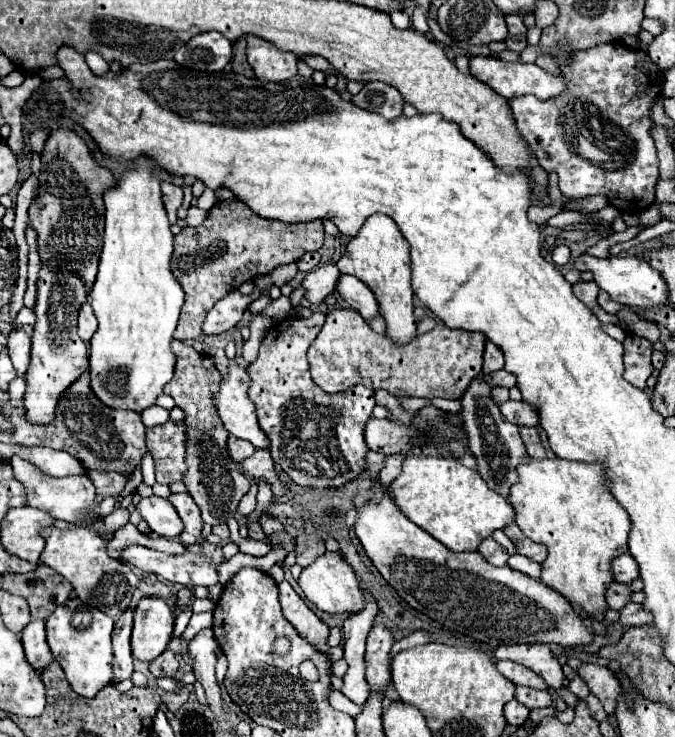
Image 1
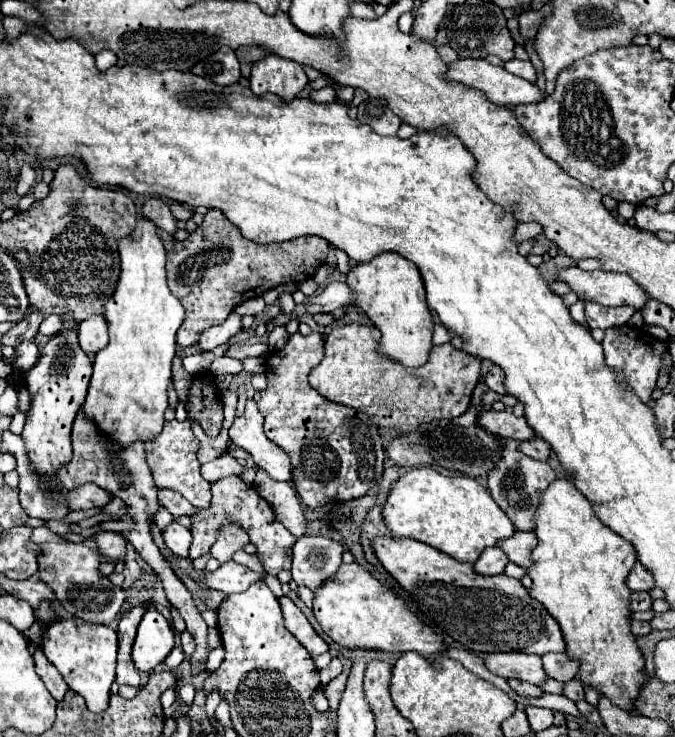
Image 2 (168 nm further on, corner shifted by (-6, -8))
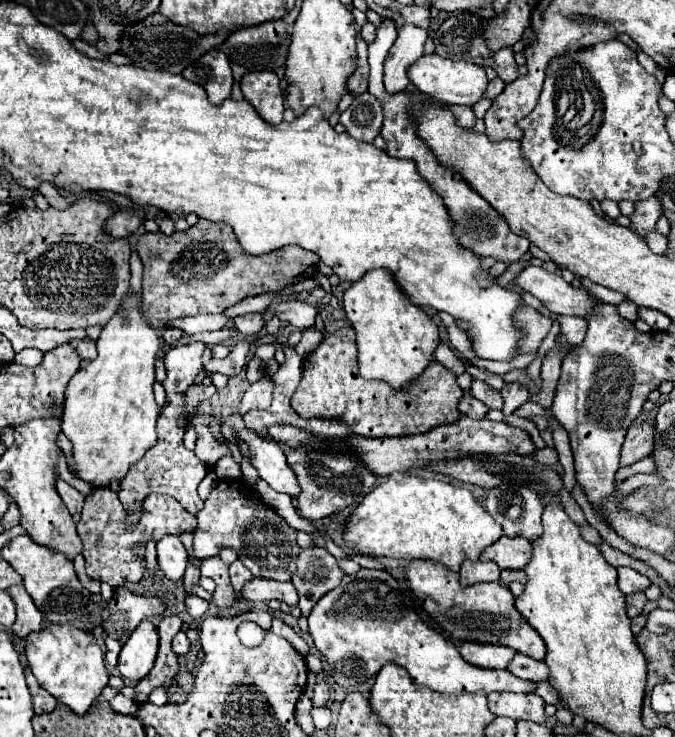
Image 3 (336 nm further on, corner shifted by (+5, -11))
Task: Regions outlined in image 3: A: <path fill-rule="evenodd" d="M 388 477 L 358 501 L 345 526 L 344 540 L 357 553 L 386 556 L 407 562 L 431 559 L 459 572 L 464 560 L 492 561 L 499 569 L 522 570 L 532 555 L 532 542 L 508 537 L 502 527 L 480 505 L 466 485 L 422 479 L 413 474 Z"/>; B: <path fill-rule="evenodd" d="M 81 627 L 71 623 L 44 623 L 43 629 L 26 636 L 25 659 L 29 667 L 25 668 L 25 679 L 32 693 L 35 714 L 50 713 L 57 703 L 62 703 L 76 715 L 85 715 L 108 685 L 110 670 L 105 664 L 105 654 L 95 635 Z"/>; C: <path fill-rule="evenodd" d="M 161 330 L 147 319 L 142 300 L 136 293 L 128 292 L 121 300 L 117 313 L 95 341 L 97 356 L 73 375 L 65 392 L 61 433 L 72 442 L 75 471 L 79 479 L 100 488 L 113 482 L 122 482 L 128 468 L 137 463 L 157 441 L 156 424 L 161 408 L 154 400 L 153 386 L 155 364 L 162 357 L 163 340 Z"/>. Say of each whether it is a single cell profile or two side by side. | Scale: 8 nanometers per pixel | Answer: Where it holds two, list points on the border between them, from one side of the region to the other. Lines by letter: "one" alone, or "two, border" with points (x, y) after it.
A: two, border (503, 536), (488, 545), (480, 553), (479, 559)
B: two, border (29, 667), (37, 681), (59, 702)
C: one

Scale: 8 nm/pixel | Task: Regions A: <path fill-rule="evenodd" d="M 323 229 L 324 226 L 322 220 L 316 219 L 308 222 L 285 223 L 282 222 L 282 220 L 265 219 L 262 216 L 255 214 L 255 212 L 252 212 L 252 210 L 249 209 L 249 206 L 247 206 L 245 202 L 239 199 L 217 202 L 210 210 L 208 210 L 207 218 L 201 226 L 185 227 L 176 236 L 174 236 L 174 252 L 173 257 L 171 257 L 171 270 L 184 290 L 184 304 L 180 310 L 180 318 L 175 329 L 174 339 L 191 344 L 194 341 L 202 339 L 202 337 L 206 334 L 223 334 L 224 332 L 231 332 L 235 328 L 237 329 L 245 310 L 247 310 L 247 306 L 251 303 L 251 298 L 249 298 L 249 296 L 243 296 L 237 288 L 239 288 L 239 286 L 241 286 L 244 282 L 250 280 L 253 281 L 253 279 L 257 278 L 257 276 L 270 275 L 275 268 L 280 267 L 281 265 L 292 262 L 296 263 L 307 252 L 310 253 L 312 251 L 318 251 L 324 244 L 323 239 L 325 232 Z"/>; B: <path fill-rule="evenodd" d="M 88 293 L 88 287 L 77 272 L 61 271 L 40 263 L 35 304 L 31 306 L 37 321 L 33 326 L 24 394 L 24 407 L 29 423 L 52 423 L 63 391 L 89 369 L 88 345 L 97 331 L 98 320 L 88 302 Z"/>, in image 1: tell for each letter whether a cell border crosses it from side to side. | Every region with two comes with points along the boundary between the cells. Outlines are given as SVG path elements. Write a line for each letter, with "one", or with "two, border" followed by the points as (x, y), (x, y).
A: two, border (236, 289), (226, 293), (206, 313), (201, 325), (203, 335)
B: two, border (87, 301), (78, 309), (77, 333), (88, 344)

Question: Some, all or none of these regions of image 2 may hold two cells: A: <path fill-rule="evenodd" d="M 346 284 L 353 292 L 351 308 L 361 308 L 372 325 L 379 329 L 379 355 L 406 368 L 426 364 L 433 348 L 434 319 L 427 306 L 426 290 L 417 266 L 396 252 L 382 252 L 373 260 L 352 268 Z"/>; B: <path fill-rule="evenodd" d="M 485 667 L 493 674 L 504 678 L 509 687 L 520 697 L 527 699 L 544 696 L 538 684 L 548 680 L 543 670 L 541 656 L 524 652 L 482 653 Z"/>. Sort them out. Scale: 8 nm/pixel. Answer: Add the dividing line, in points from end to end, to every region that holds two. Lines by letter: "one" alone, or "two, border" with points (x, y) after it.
A: one
B: two, border (506, 681), (509, 678), (517, 678), (537, 685)

